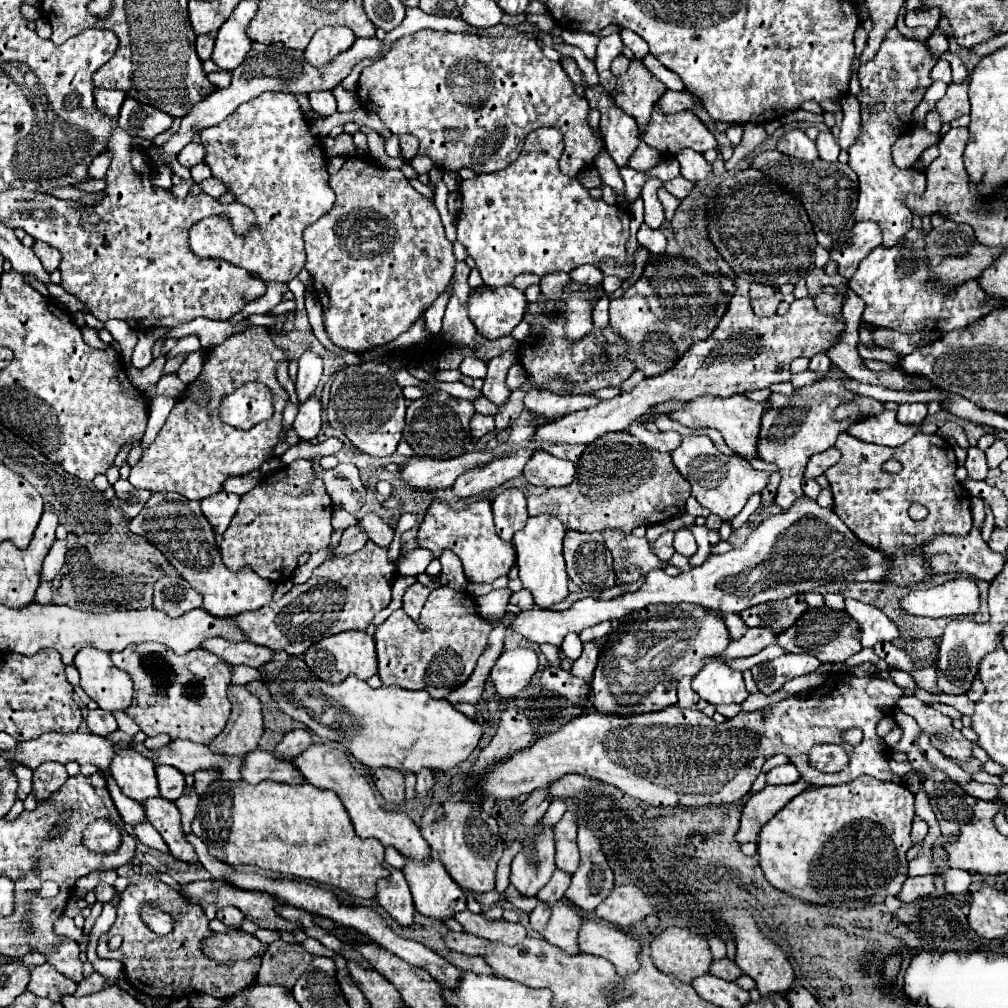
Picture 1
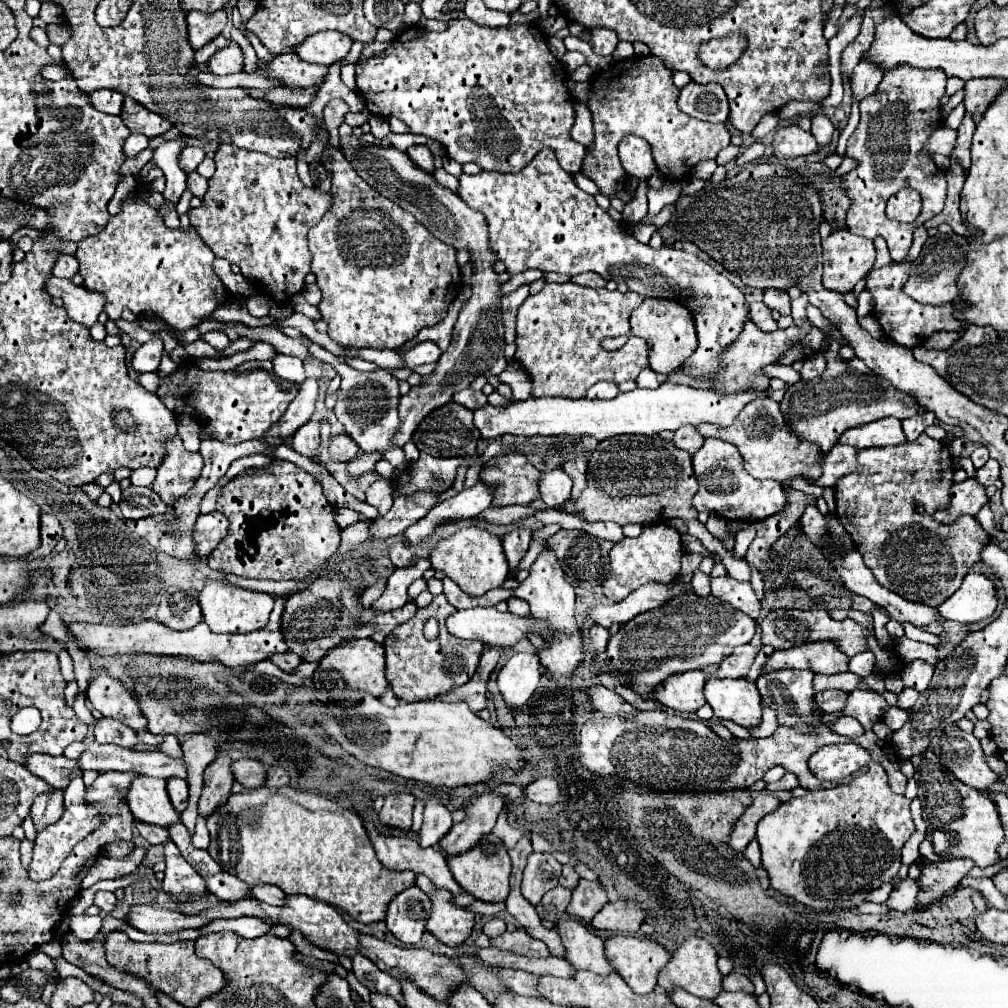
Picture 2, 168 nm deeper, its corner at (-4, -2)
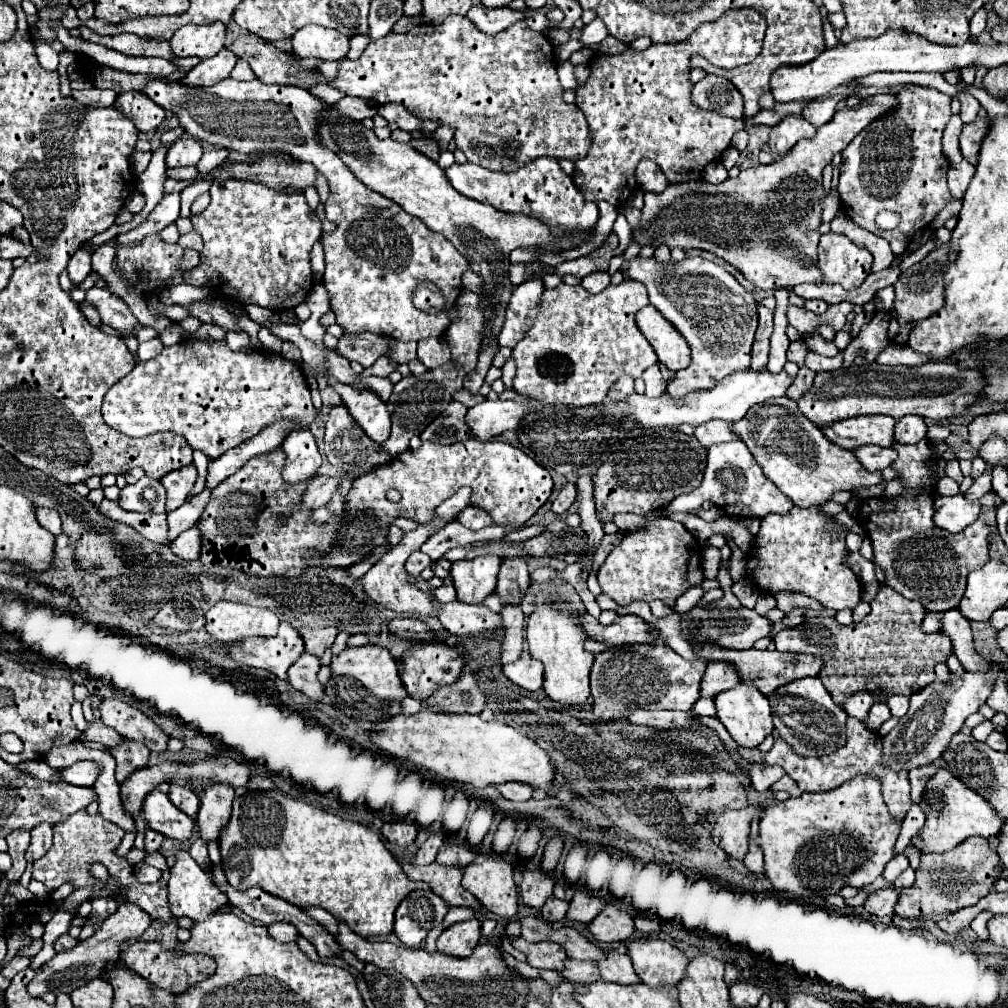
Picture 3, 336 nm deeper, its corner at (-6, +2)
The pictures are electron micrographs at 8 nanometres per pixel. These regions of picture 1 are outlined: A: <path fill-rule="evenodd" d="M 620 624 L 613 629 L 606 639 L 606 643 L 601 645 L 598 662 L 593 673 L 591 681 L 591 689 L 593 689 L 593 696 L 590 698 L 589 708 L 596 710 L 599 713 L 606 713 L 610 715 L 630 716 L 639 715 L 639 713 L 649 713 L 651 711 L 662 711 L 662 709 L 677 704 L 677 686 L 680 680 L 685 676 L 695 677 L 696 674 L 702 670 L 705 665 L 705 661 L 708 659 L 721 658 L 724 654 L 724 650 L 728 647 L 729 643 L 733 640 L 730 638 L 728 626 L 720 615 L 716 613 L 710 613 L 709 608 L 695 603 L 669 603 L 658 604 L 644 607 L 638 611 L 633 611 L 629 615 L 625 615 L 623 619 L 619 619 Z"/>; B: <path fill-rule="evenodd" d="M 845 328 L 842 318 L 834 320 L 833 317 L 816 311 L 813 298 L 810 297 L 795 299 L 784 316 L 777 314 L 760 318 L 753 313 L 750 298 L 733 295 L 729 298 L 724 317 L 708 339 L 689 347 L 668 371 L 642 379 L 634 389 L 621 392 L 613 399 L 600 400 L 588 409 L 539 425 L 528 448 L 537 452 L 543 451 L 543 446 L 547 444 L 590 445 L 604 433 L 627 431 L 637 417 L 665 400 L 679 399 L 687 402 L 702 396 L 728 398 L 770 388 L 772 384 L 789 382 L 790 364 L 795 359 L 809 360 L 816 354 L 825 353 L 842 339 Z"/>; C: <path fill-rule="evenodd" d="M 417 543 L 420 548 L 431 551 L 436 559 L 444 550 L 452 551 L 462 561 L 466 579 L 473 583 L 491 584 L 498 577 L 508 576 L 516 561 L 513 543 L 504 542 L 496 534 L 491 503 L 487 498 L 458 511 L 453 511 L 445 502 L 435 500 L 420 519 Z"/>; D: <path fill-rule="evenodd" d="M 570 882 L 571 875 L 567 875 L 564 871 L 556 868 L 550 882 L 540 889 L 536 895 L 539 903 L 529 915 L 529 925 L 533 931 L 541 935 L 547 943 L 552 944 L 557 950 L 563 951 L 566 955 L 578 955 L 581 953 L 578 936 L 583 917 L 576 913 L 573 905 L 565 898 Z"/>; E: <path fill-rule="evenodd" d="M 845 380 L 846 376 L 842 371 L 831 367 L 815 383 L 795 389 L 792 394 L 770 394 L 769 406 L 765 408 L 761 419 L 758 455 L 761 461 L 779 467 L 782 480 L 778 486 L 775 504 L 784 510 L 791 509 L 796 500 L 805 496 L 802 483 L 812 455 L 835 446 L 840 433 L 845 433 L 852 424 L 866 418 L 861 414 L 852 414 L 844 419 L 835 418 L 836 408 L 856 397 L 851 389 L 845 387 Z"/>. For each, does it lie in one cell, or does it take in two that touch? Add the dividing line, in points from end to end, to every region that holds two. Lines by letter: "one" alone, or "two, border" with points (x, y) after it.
A: one
B: one
C: one
D: two, border (564, 898), (556, 901), (551, 906), (545, 902), (539, 902)
E: one

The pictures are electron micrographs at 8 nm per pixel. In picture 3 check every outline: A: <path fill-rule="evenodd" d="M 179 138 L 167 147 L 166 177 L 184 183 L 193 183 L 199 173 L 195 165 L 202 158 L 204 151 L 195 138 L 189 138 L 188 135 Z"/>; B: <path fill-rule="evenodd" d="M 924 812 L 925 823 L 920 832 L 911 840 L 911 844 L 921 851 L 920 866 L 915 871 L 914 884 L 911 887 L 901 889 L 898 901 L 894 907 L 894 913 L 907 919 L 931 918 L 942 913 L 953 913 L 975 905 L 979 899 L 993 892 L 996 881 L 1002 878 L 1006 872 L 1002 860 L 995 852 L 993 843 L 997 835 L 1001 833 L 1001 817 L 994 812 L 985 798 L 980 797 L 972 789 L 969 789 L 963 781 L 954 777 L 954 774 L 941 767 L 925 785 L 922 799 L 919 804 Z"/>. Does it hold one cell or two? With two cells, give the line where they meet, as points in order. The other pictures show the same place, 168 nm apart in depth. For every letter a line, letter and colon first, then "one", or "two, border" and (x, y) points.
A: two, border (194, 166), (180, 166), (167, 167)
B: two, border (992, 841), (982, 836), (972, 835), (948, 851), (921, 853)

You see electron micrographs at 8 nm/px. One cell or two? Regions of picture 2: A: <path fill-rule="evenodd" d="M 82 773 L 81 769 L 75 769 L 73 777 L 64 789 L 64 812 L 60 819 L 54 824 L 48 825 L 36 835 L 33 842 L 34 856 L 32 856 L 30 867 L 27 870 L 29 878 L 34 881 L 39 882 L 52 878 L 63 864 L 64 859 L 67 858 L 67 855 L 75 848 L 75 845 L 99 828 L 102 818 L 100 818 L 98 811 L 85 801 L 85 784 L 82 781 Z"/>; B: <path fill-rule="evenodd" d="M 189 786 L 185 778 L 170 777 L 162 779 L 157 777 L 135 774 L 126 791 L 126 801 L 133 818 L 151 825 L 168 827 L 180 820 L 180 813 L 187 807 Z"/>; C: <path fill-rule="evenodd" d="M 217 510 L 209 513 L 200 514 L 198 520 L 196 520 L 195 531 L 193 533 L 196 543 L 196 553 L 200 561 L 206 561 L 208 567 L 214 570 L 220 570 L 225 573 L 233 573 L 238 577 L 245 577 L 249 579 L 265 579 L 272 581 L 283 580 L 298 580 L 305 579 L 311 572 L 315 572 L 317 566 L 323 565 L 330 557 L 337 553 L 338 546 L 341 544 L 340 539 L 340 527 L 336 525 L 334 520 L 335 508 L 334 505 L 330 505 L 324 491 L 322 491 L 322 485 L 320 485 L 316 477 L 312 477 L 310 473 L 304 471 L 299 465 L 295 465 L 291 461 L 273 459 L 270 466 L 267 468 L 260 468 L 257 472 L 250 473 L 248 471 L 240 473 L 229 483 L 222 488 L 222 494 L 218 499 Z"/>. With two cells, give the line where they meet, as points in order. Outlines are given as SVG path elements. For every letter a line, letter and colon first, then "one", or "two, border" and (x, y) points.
A: one
B: two, border (167, 780), (166, 791), (169, 801), (172, 807), (179, 813)
C: two, border (217, 510), (227, 518), (228, 528), (223, 538), (211, 551), (206, 560)

